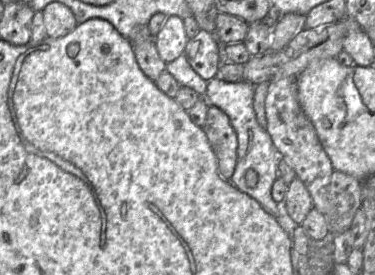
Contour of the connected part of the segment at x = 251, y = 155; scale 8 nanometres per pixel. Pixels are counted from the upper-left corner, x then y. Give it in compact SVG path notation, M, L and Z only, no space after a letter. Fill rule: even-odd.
M185 54L166 63L166 71L176 79L180 86L187 86L194 89L202 97L205 97L209 105L220 108L228 115L238 139L237 164L229 181L239 190L258 201L267 212L276 218L283 215L282 204L275 202L271 193L272 185L279 177L278 163L280 160L280 152L275 147L270 134L260 126L256 119L253 106L256 85L245 80L226 82L217 77L206 81L194 71ZM249 169L253 169L258 173L258 183L254 185L255 187L248 187L245 183L245 173Z

